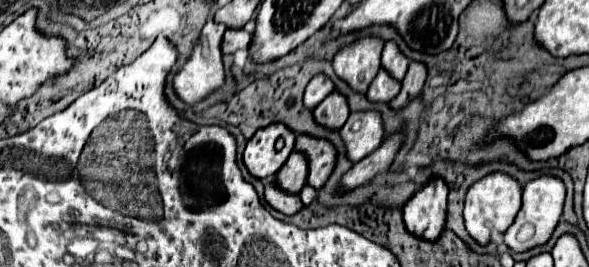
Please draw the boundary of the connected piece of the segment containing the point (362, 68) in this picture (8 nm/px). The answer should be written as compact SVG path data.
M361 37L337 51L333 57L335 73L355 91L365 93L381 65L383 41L379 37Z

